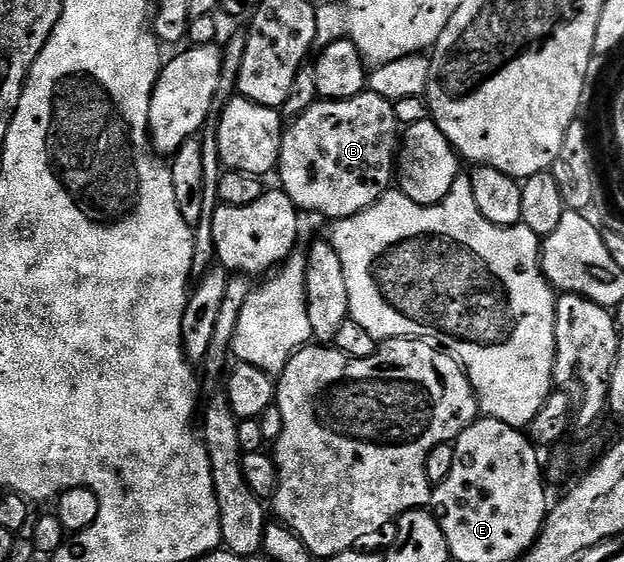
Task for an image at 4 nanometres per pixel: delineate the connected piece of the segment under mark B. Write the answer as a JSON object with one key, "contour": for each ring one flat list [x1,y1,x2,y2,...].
{"contour":[[364,92,345,100,316,100,283,131,279,153,278,185,293,200,295,207,323,218,338,220,365,212,392,189,400,147,401,127,395,115,395,104,374,92]]}

